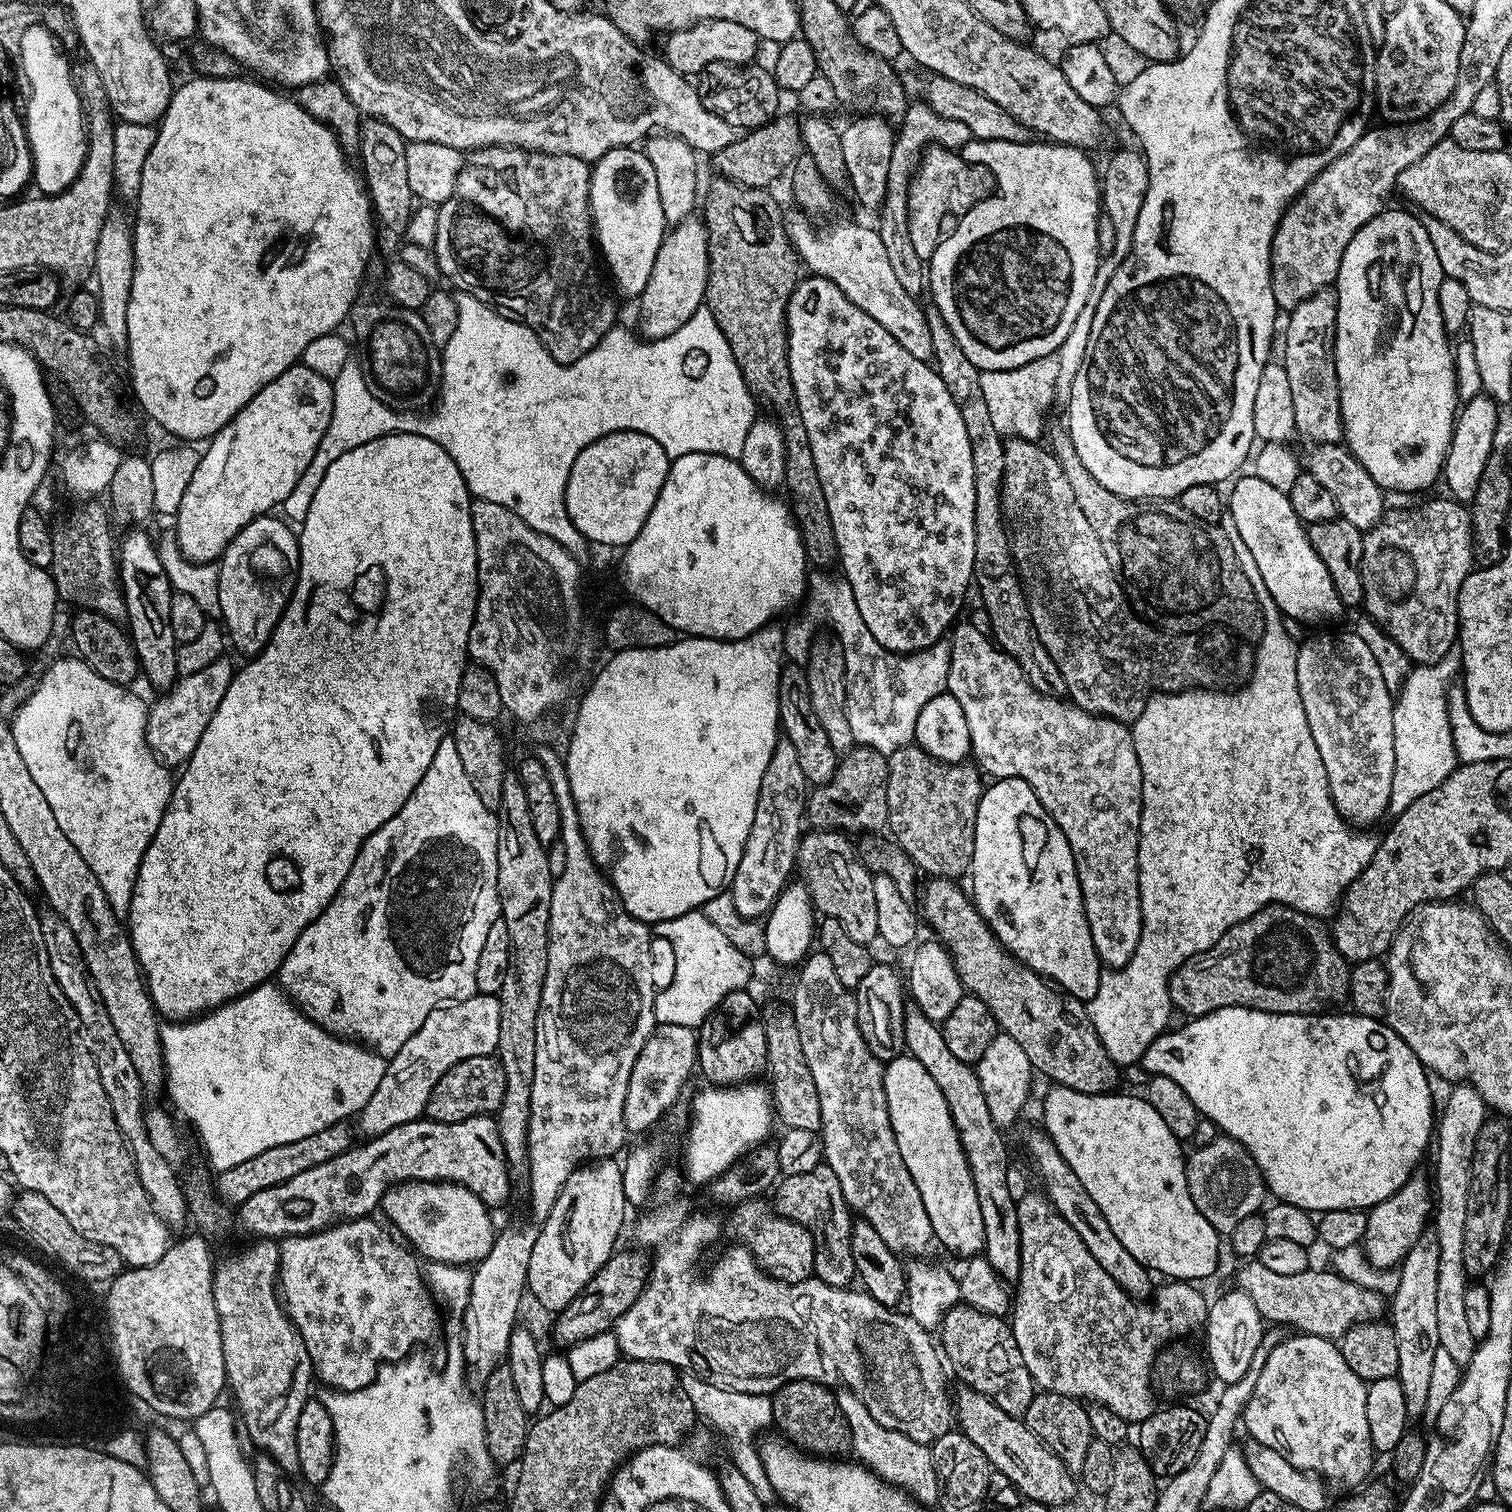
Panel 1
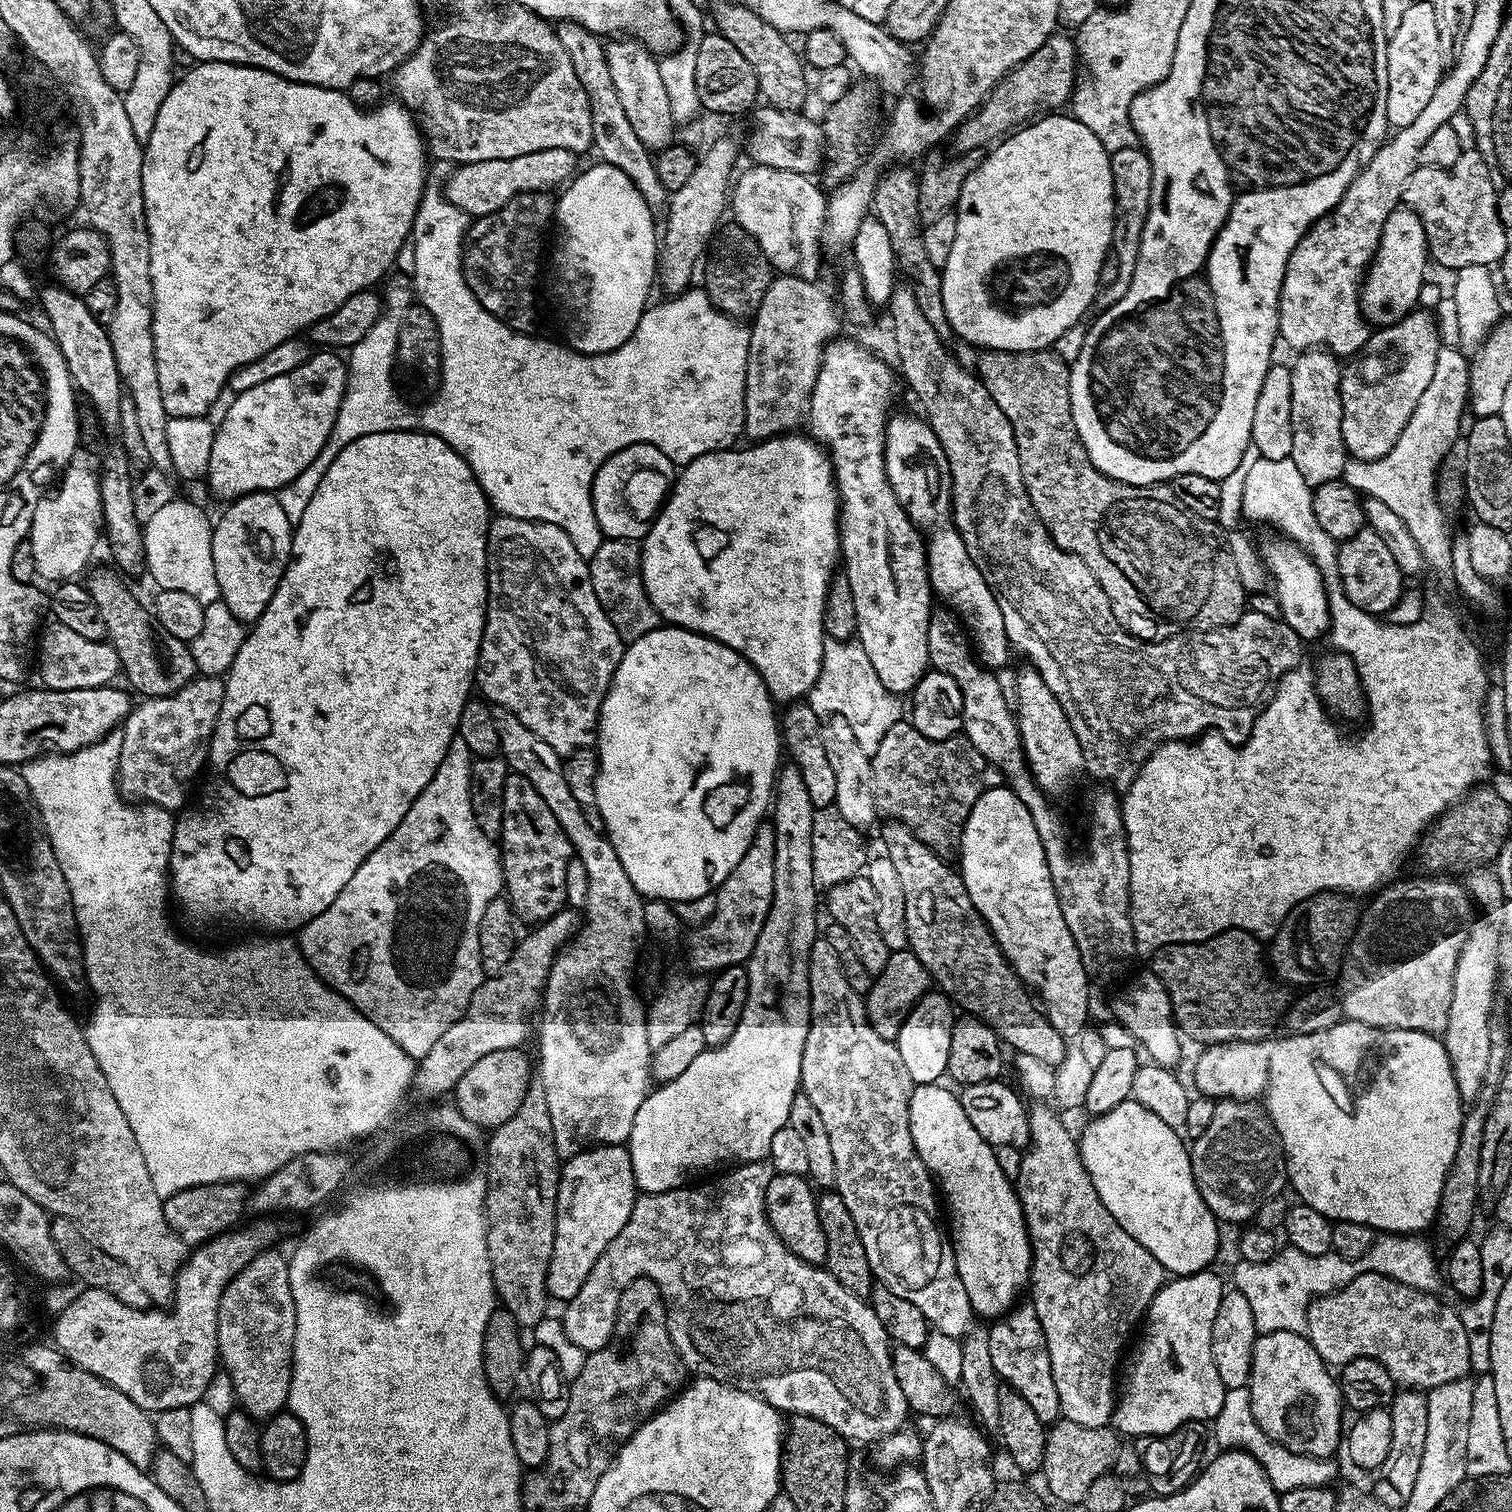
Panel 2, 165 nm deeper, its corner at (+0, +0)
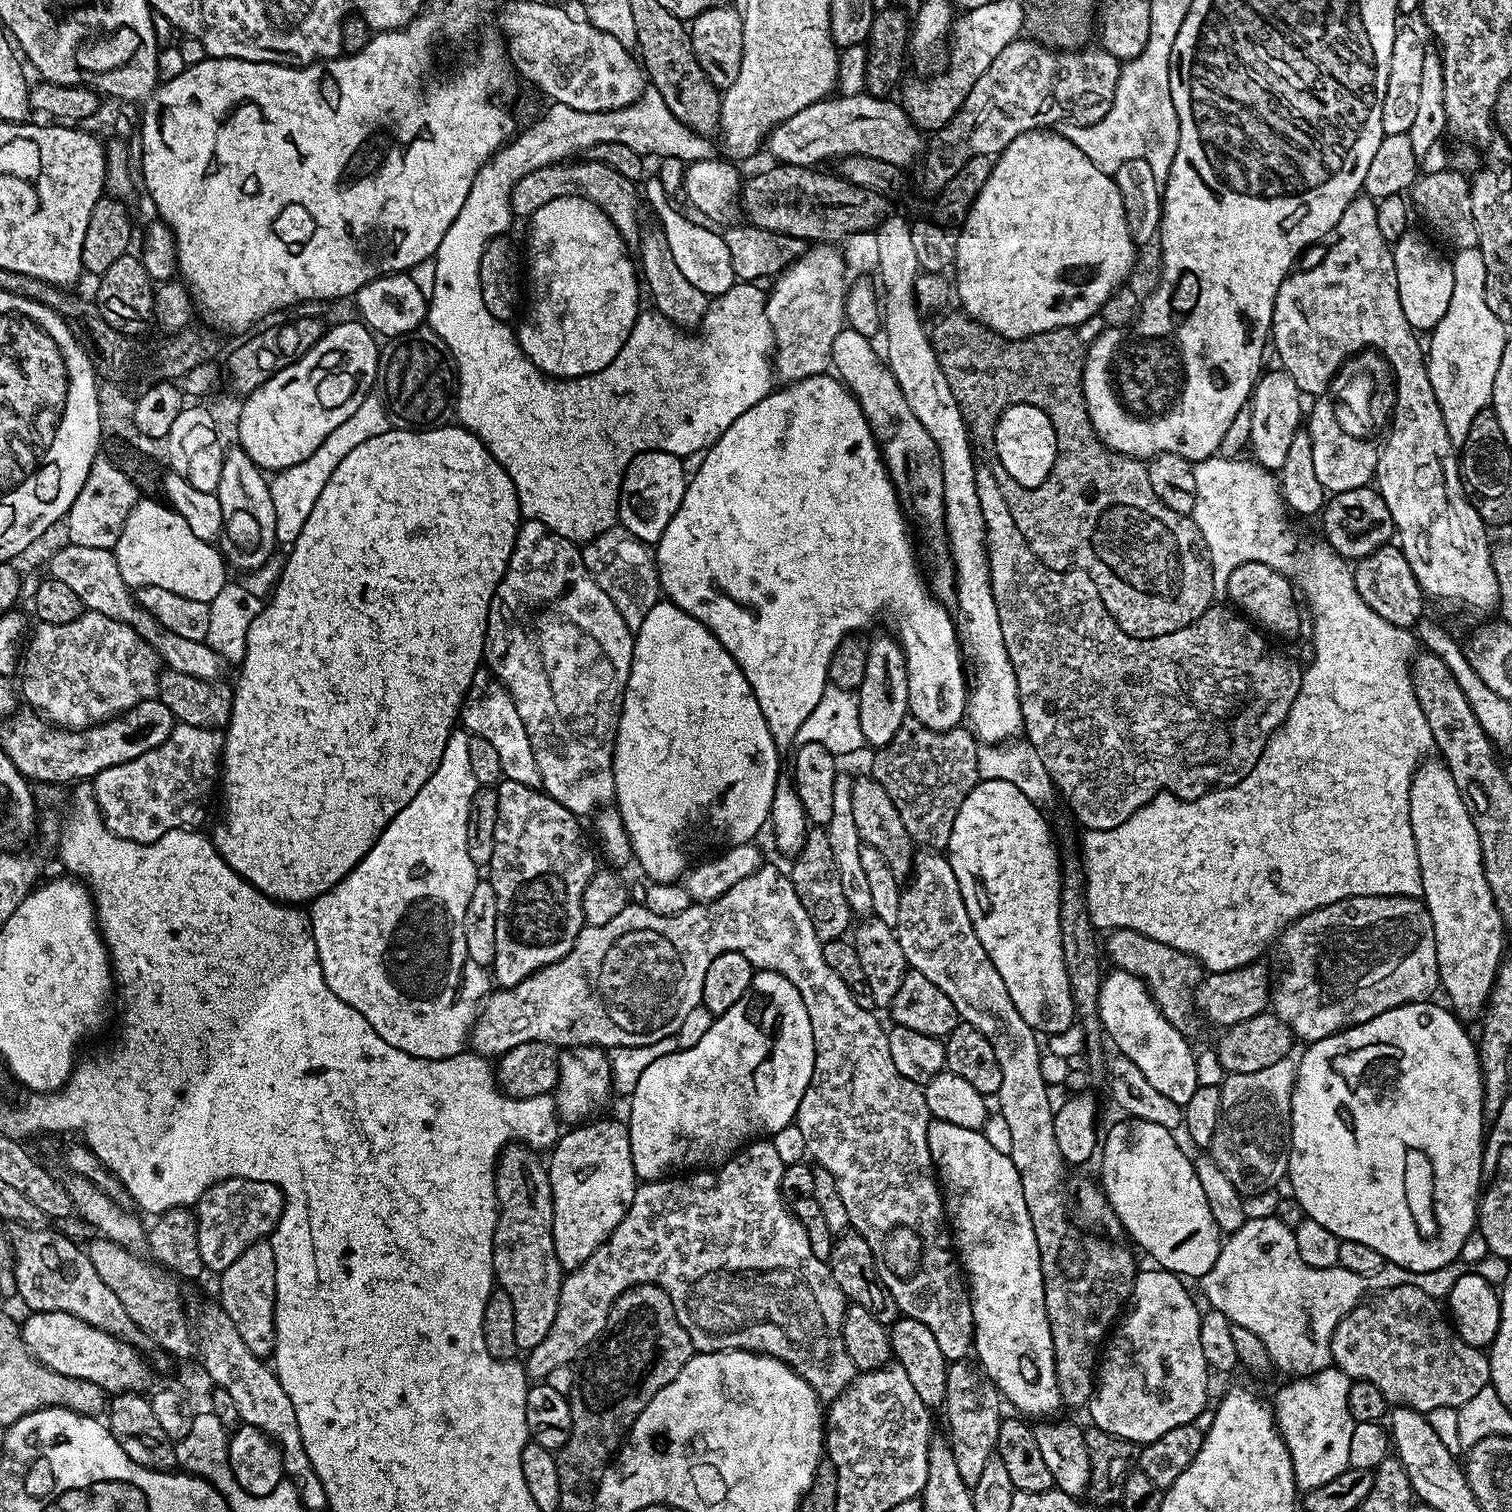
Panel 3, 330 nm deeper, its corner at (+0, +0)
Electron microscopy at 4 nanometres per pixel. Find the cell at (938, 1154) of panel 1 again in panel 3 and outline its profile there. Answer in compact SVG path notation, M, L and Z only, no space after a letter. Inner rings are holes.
M935 1119L928 1125L928 1149L942 1185L944 1211L950 1221L954 1248L962 1257L962 1268L967 1273L966 1280L970 1285L974 1356L980 1359L984 1367L983 1375L995 1384L997 1393L1003 1399L1005 1396L1021 1412L1017 1412L1021 1417L1055 1417L1055 1412L1062 1408L1062 1393L1060 1379L1056 1376L1054 1338L1050 1334L1050 1322L1046 1314L1038 1242L1034 1238L1034 1226L1030 1226L1030 1210L1026 1210L1022 1182L1012 1157L994 1150L983 1131Z

